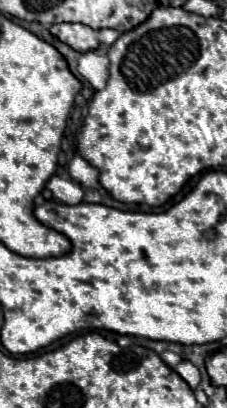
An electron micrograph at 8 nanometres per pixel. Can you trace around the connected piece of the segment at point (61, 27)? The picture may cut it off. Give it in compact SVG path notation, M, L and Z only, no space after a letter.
M58 23L58 25L50 25L50 33L54 37L58 37L62 43L70 45L74 51L80 51L80 53L94 51L94 49L100 47L98 31L94 31L92 27L88 27L84 23Z

